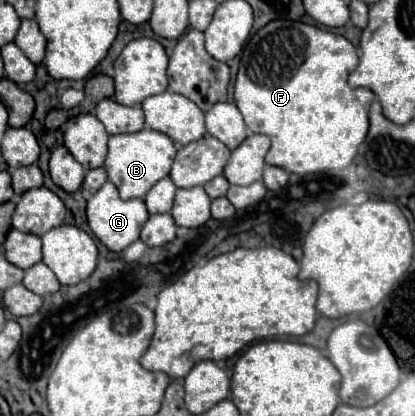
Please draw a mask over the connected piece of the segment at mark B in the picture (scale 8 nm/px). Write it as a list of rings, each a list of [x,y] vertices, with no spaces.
[[[142,129],[138,133],[122,133],[110,137],[104,169],[108,179],[120,191],[120,197],[128,201],[134,197],[144,197],[146,191],[154,187],[154,183],[158,183],[162,177],[168,177],[174,155],[176,155],[176,147],[172,139],[154,129]]]

